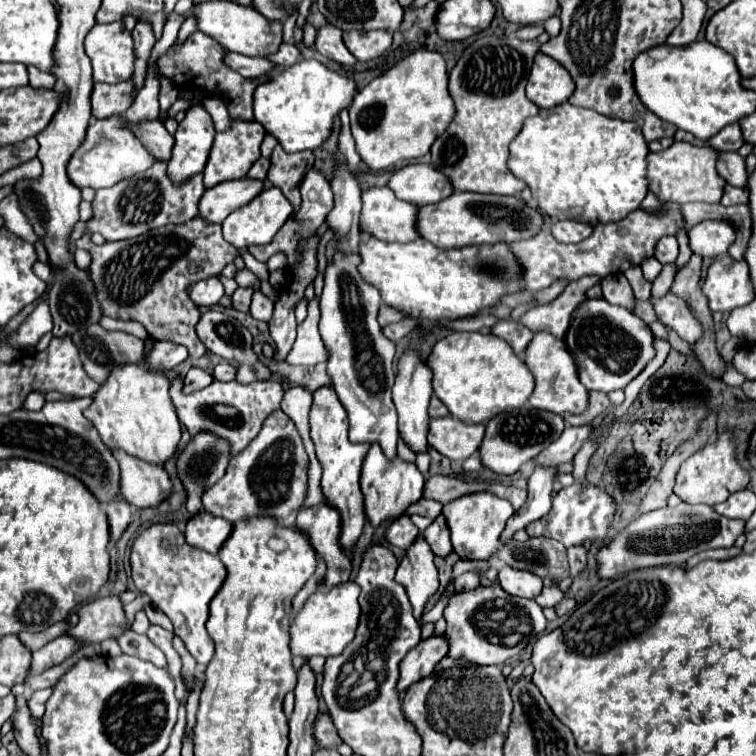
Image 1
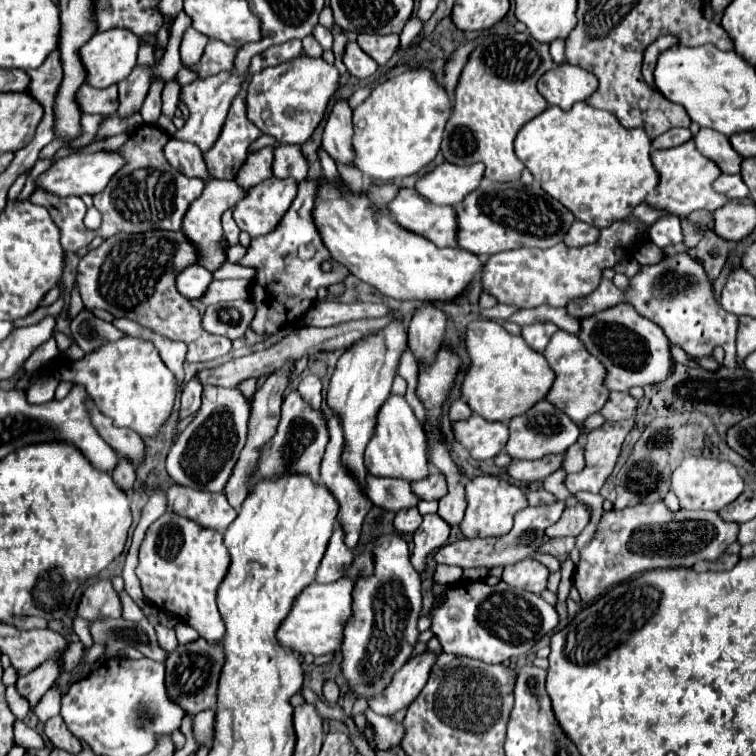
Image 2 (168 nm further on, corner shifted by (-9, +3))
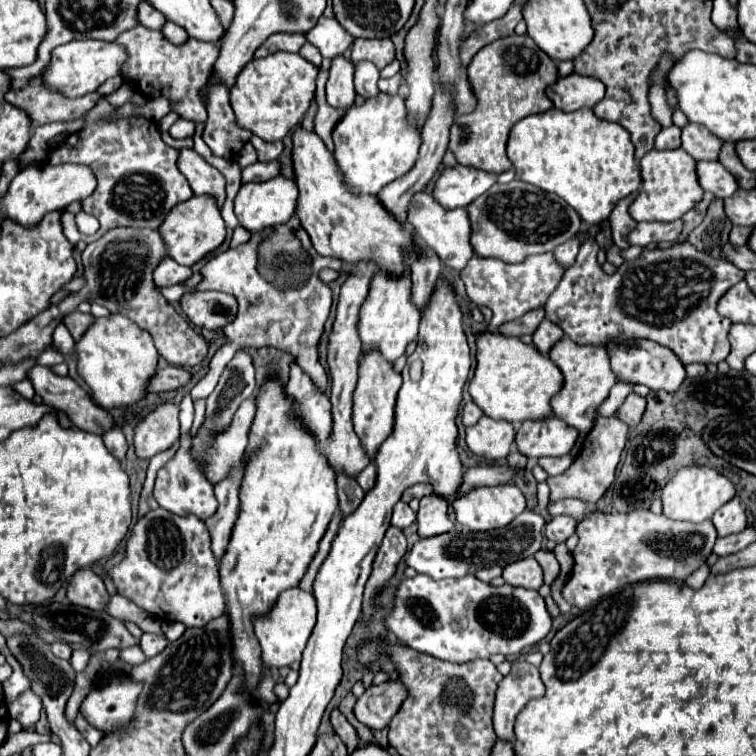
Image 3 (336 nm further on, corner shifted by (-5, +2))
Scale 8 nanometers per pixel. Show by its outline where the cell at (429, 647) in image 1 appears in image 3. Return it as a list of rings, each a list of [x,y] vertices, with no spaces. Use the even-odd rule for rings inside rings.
[[[398,679],[368,687],[364,695],[356,701],[354,715],[370,731],[380,731],[398,713],[402,701],[406,699],[404,693],[406,689]]]

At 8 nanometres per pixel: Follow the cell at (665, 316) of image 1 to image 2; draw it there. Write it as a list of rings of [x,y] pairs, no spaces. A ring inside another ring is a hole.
[[[686,252],[666,256],[656,266],[642,266],[640,274],[630,280],[630,288],[626,292],[620,292],[612,284],[612,280],[602,278],[600,286],[592,294],[570,302],[568,312],[576,318],[586,318],[598,310],[616,306],[620,302],[630,302],[638,310],[638,314],[644,314],[648,320],[658,324],[668,336],[668,340],[672,344],[680,344],[686,354],[708,356],[715,347],[722,346],[726,350],[726,368],[740,368],[740,362],[736,358],[738,318],[716,304],[712,296],[712,284],[708,282],[702,264],[690,258]]]

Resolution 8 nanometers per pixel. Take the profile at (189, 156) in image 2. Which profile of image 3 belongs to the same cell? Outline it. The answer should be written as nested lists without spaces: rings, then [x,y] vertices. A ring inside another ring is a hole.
[[[182,149],[178,157],[178,169],[186,175],[194,195],[210,195],[222,209],[226,201],[226,179],[194,149]]]

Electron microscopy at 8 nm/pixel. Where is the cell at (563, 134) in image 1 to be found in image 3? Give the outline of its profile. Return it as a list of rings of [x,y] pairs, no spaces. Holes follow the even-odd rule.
[[[550,109],[520,119],[510,131],[508,159],[522,181],[560,195],[578,211],[586,225],[598,225],[608,219],[614,205],[638,191],[642,183],[628,131],[598,119],[592,109],[572,113]]]

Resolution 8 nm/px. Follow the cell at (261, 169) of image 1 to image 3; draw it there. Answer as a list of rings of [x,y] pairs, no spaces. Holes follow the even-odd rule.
[[[252,135],[250,143],[254,145],[254,149],[256,149],[256,153],[258,153],[258,161],[274,161],[274,159],[282,153],[282,147],[284,147],[282,141],[266,143],[266,141],[262,141],[262,139],[256,137],[256,135]]]

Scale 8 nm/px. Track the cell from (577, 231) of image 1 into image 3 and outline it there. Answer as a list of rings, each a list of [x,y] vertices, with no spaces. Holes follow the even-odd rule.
[[[574,237],[574,239],[570,239],[568,243],[562,243],[560,247],[556,247],[556,251],[554,251],[556,263],[560,263],[560,267],[564,267],[564,269],[572,267],[572,263],[574,263],[574,259],[576,259],[576,253],[578,253],[580,245],[582,245],[582,241],[580,241],[578,237]]]

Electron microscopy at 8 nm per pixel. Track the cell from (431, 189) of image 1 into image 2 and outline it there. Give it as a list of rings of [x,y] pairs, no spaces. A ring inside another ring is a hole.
[[[442,162],[416,180],[416,190],[420,190],[420,194],[434,204],[456,204],[474,188],[478,188],[482,174],[484,166],[480,162],[466,168]]]

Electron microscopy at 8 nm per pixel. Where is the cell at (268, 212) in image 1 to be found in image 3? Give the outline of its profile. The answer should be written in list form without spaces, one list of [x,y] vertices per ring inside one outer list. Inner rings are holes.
[[[278,175],[276,179],[268,179],[268,181],[244,183],[240,187],[238,195],[234,197],[234,213],[236,213],[242,227],[256,233],[256,231],[262,231],[264,227],[286,223],[296,211],[296,197],[298,197],[296,193],[298,193],[296,183],[292,179],[282,177],[282,175]]]

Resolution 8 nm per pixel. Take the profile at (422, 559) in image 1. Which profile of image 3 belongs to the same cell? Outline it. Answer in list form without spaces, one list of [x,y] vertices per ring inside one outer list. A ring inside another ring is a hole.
[[[432,493],[426,499],[420,499],[420,511],[418,511],[418,533],[420,537],[432,537],[438,533],[450,531],[454,525],[448,519],[448,503],[446,499],[440,499],[440,495]]]

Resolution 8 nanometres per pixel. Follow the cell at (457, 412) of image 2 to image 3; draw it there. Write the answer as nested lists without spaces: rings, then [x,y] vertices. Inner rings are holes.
[[[468,403],[464,407],[464,413],[462,413],[462,423],[464,425],[474,425],[478,423],[478,419],[482,417],[484,413],[480,413],[480,409],[476,409],[476,403]]]

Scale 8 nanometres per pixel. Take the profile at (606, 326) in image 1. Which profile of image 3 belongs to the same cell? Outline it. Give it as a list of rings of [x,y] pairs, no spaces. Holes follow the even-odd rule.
[[[638,341],[634,347],[622,347],[622,345],[612,345],[608,347],[610,361],[612,361],[612,371],[618,375],[620,381],[630,381],[630,383],[640,383],[650,387],[652,391],[666,391],[666,393],[676,393],[686,379],[684,365],[680,359],[668,349],[652,341]]]

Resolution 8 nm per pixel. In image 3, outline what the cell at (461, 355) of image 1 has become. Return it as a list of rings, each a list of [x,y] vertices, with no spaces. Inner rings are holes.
[[[482,333],[478,335],[476,359],[478,365],[468,391],[484,415],[510,421],[515,426],[526,419],[540,421],[552,415],[550,399],[562,389],[564,377],[548,355],[542,355],[534,345],[526,345],[518,337]]]

